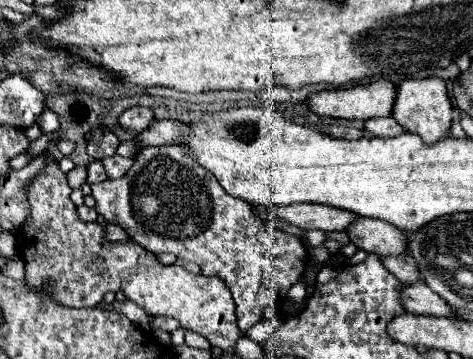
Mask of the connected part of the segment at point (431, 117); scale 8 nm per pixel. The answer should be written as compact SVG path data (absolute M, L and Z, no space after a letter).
M441 78L425 80L403 80L397 86L397 100L393 118L411 134L419 134L423 144L435 144L451 134L453 124L453 106L449 102L445 82Z

